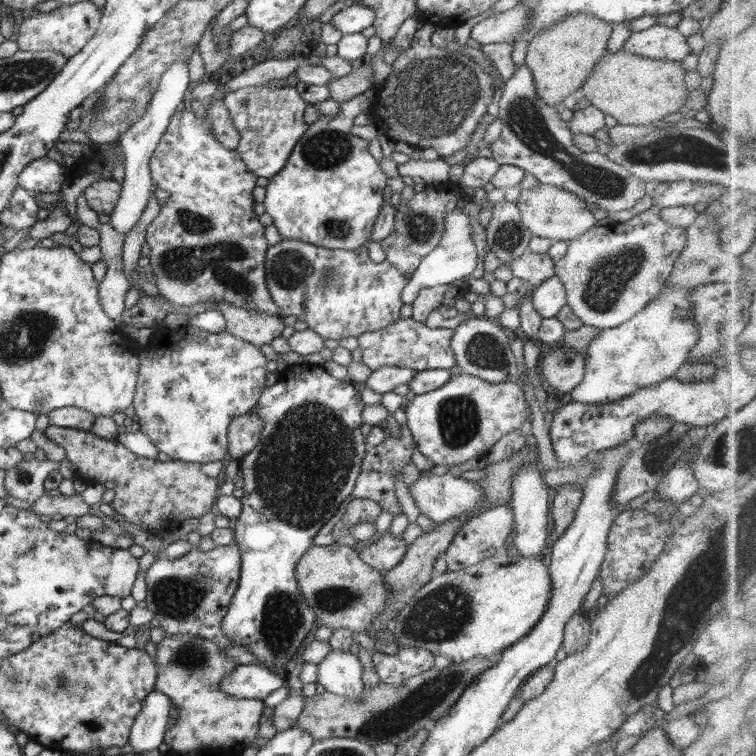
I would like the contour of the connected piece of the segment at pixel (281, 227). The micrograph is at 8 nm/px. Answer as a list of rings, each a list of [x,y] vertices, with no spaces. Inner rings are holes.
[[[371,91],[354,96],[352,100],[340,102],[338,117],[320,116],[300,137],[284,168],[269,179],[263,204],[266,213],[273,217],[273,225],[282,238],[301,240],[330,250],[349,251],[370,240],[372,228],[384,202],[384,188],[390,179],[380,168],[379,161],[368,151],[366,135],[354,136],[350,129],[354,125],[356,115],[370,110],[376,95],[376,91]]]

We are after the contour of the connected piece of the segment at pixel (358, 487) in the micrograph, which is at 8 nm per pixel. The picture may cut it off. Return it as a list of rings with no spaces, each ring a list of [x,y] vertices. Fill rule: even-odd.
[[[406,425],[401,426],[401,438],[394,438],[394,436],[391,436],[388,432],[388,436],[384,442],[367,450],[366,457],[363,459],[361,465],[359,478],[355,483],[354,491],[348,499],[371,499],[377,502],[382,510],[393,513],[394,518],[402,513],[402,509],[400,508],[394,491],[393,475],[395,472],[400,472],[402,474],[402,470],[404,470],[406,463],[411,461],[414,448],[415,442],[411,431]]]

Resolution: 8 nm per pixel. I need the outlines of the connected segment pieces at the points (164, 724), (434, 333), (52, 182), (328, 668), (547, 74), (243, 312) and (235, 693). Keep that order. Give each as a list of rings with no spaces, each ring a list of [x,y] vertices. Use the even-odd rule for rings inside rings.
[[[150,692],[142,710],[136,716],[129,735],[129,743],[134,748],[134,753],[156,750],[168,730],[168,717],[170,717],[170,698],[162,692]]]
[[[400,317],[395,323],[372,332],[357,336],[362,348],[362,362],[370,370],[380,370],[384,366],[410,368],[417,371],[432,369],[450,369],[456,365],[450,342],[454,330],[448,328],[429,328],[425,322]]]
[[[46,156],[29,162],[20,171],[18,184],[31,192],[58,193],[66,179],[64,167]]]
[[[331,650],[318,663],[318,684],[327,692],[359,700],[366,684],[362,680],[363,667],[356,655],[350,652]]]
[[[573,14],[537,32],[528,40],[525,65],[532,72],[536,91],[544,103],[561,106],[566,96],[579,93],[606,53],[612,29],[612,23],[592,14]]]
[[[215,301],[216,308],[226,319],[226,332],[240,337],[260,347],[270,344],[284,330],[283,317],[280,314],[266,315],[256,309],[234,306],[228,301]]]
[[[244,664],[232,668],[228,676],[224,676],[218,687],[229,696],[244,699],[264,700],[268,695],[284,686],[284,672],[276,672],[252,664]]]

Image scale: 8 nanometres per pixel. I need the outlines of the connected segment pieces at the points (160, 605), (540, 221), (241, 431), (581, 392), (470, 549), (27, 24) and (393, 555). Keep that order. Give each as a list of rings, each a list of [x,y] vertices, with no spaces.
[[[238,546],[212,548],[208,552],[191,550],[183,558],[169,560],[160,556],[146,570],[146,608],[154,615],[165,634],[197,634],[213,640],[222,647],[232,646],[232,641],[221,630],[222,620],[236,592],[241,569]]]
[[[538,183],[530,189],[521,189],[520,197],[516,201],[522,212],[522,223],[533,236],[541,236],[554,241],[571,241],[582,236],[594,227],[597,220],[588,209],[588,203],[578,195],[554,185]]]
[[[253,411],[232,420],[227,433],[228,459],[240,460],[260,441],[264,422]]]
[[[668,287],[650,301],[643,311],[616,328],[606,328],[588,344],[585,375],[570,394],[584,404],[612,403],[644,387],[652,387],[674,377],[680,366],[690,361],[690,350],[698,342],[696,323],[692,319],[688,287]]]
[[[508,503],[495,507],[491,506],[484,512],[472,516],[472,518],[456,532],[456,536],[452,538],[452,543],[444,555],[446,563],[448,563],[446,571],[459,571],[466,567],[472,567],[478,562],[501,553],[506,538],[510,536],[510,533],[514,529],[514,511]]]
[[[81,1],[77,4],[62,5],[52,12],[36,12],[30,18],[19,18],[15,28],[14,40],[23,51],[43,51],[44,49],[58,51],[65,58],[70,58],[80,52],[88,41],[96,34],[101,23],[101,10],[91,1]]]
[[[388,530],[373,544],[360,548],[358,553],[365,564],[385,572],[400,564],[408,546],[402,535],[394,535]]]

